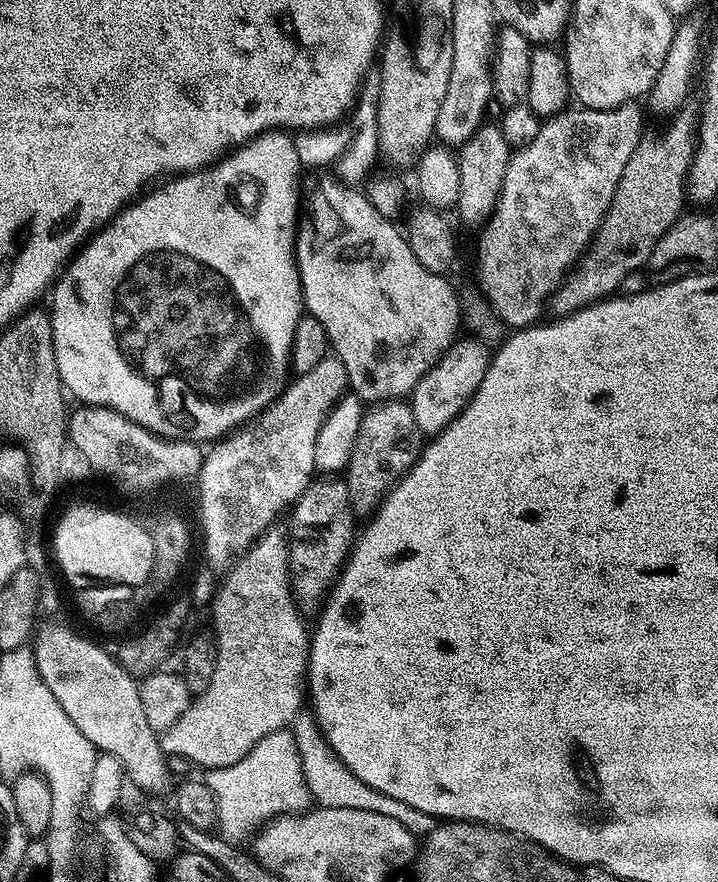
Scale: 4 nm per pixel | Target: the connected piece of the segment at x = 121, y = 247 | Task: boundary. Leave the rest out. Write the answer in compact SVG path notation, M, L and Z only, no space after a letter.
M284 130L262 132L247 144L239 145L219 162L198 172L177 175L164 182L169 184L161 188L153 187L147 194L131 201L103 228L93 232L68 261L50 292L54 358L58 362L60 382L67 395L77 396L81 405L94 404L114 410L138 422L138 426L170 440L197 442L215 442L229 435L277 400L290 376L294 330L300 321L304 303L300 271L296 265L296 230L298 213L302 208L300 172L302 165L295 149L295 139Z

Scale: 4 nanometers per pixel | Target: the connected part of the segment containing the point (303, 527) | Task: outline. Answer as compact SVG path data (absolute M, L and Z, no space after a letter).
M316 478L309 484L308 489L301 494L291 509L292 528L290 527L290 543L288 553L291 556L292 589L297 601L312 604L323 601L326 593L335 585L337 576L340 575L352 551L354 543L354 531L352 532L352 520L354 513L352 503L348 497L348 487L340 478Z

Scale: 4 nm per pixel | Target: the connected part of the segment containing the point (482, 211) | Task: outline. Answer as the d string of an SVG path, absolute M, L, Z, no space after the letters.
M485 122L480 129L459 145L456 161L458 162L458 202L455 211L460 212L464 220L473 220L476 226L487 221L496 208L498 198L502 194L502 186L506 178L508 164L512 160L514 148L504 136L499 123Z

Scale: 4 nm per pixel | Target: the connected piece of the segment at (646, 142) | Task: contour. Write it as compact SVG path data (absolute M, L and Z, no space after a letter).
M684 120L674 121L665 132L660 132L657 136L651 134L641 136L634 154L630 156L630 162L626 164L626 170L622 172L608 215L600 224L600 229L596 232L586 255L579 261L574 273L567 277L558 292L558 301L560 300L565 313L571 314L596 303L597 300L611 297L619 289L622 278L626 278L626 274L639 272L647 265L650 254L654 246L658 246L662 234L666 234L666 230L670 230L670 226L685 211L684 184L686 188L690 180L692 161L696 157L697 145L697 129L693 126L691 128Z

